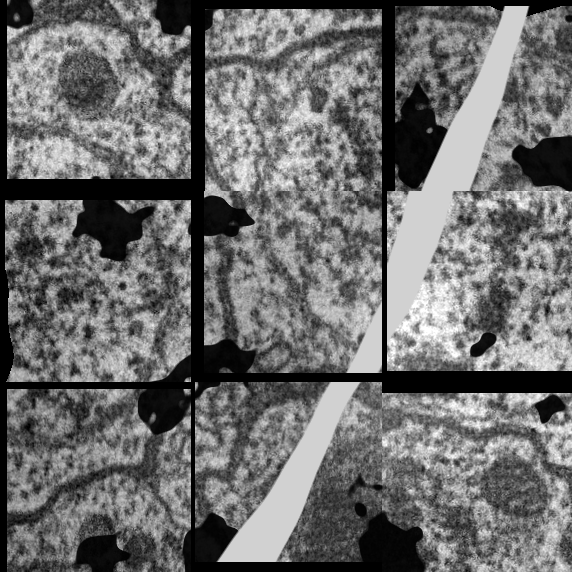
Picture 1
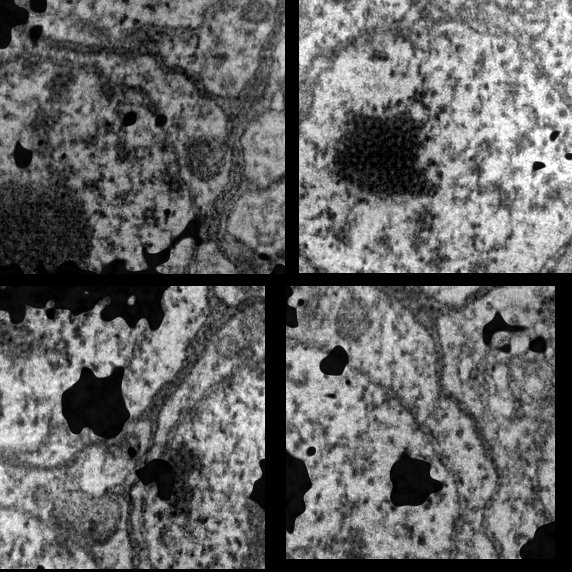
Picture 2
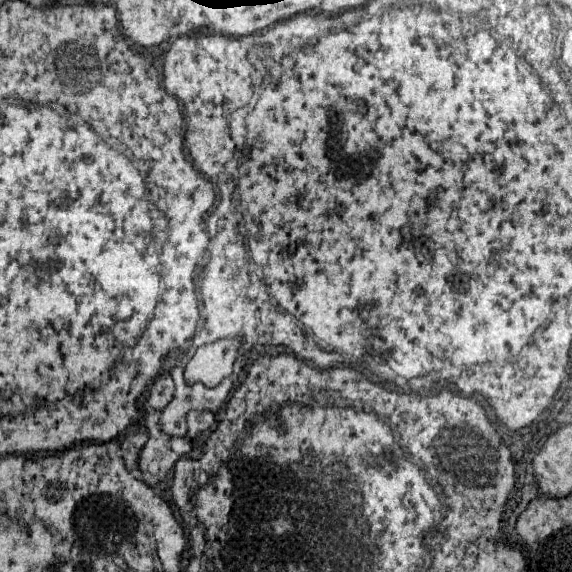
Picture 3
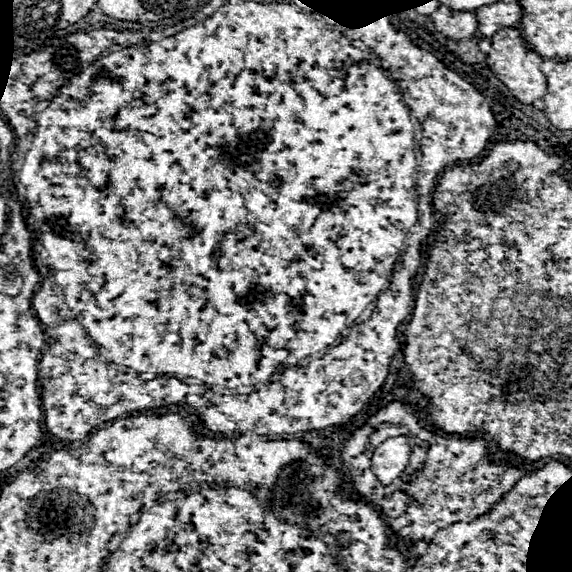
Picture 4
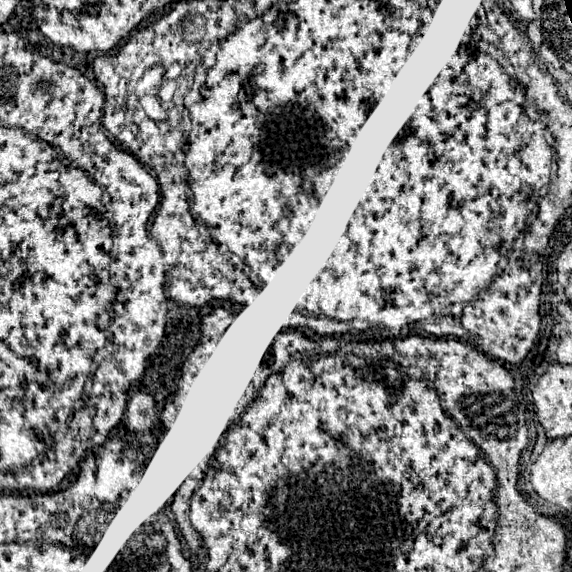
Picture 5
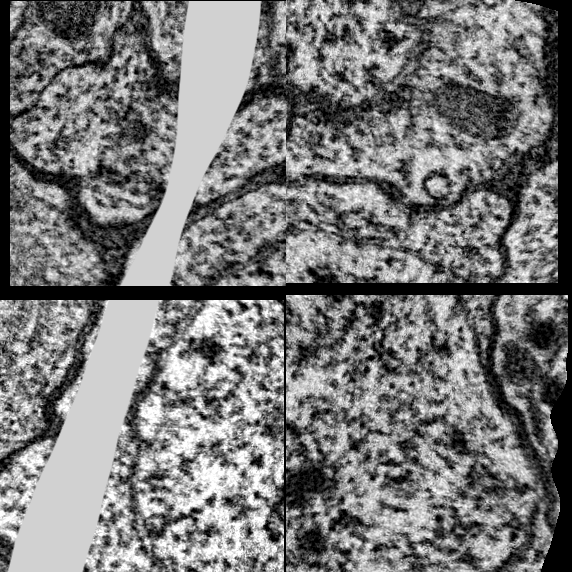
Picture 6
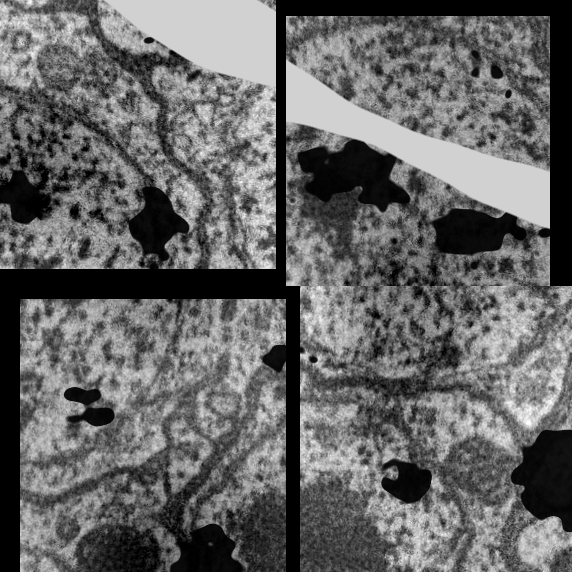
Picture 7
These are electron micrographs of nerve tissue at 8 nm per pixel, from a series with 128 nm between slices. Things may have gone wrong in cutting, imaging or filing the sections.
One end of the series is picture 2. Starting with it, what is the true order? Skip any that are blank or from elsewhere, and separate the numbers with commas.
2, 5, 7, 3, 1, 4, 6

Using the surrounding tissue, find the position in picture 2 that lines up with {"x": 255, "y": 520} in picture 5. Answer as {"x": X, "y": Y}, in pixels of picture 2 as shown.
{"x": 210, "y": 508}

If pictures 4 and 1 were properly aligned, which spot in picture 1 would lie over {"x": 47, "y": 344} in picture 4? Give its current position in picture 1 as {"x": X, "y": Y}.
{"x": 263, "y": 70}

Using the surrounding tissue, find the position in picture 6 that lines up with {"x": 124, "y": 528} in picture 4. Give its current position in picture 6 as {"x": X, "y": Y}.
{"x": 420, "y": 100}

